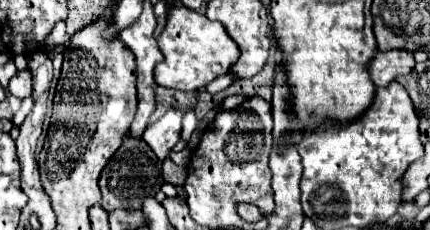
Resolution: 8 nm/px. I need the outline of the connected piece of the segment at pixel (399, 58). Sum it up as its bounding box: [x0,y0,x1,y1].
[368,49,414,87]

